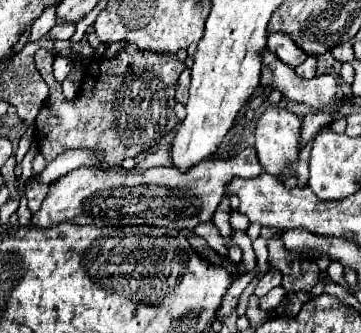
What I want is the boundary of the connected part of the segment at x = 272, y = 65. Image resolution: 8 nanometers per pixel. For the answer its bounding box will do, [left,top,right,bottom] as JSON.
[262,50,336,110]

